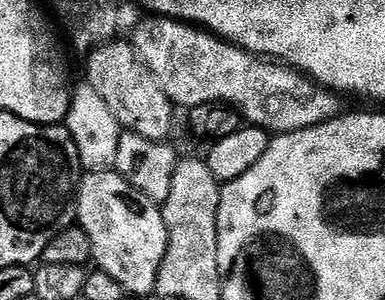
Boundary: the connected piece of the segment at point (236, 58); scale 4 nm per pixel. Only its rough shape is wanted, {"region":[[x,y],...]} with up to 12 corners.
{"region":[[175,18],[130,35],[177,107],[224,102],[269,135],[341,95]]}

